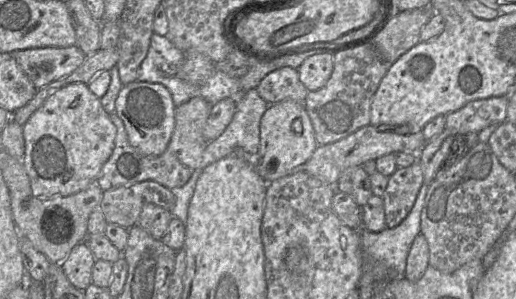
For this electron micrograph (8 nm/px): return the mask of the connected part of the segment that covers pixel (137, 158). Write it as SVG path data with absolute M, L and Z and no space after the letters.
M193 97L175 107L175 126L166 150L158 156L144 155L129 142L125 125L116 112L110 115L117 132L114 149L104 163L98 176L99 186L103 191L120 186L130 186L146 180L152 180L170 190L182 187L199 166L202 154L207 147L203 137L203 128L211 112L212 105L202 97Z

